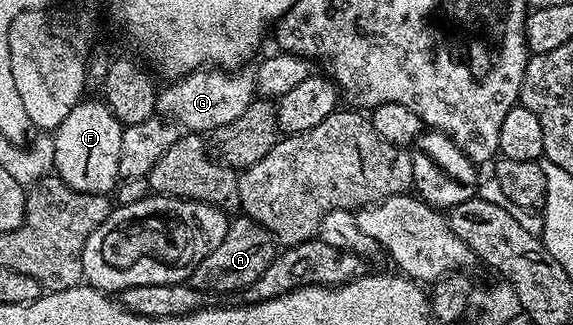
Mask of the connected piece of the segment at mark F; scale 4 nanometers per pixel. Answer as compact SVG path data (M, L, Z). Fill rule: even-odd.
M83 99L68 111L65 119L53 130L54 167L53 172L68 187L85 193L115 192L120 178L120 139L124 126L112 115L105 100L89 101Z

